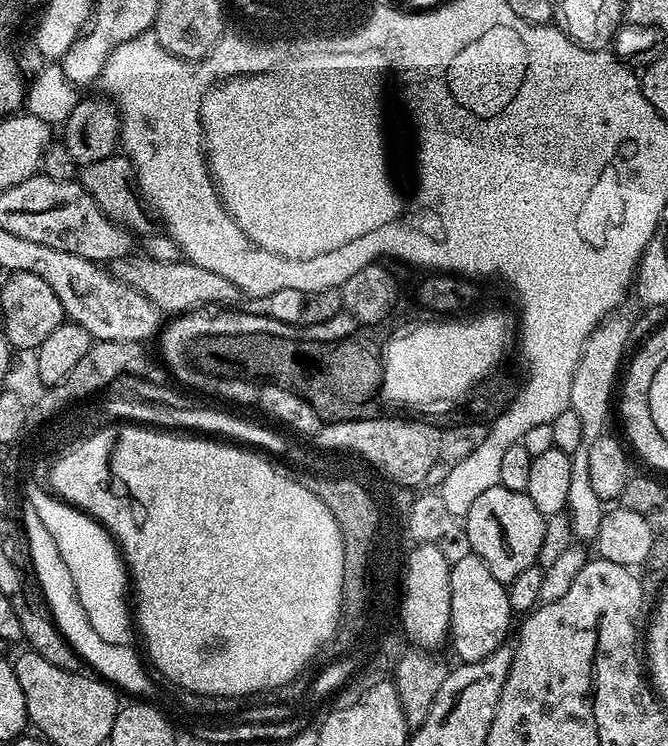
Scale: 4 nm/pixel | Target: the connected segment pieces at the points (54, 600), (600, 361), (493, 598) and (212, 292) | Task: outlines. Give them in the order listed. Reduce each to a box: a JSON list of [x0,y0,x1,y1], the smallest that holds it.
[[22,502,152,693],[566,314,626,541],[450,554,514,664],[110,254,238,314]]

